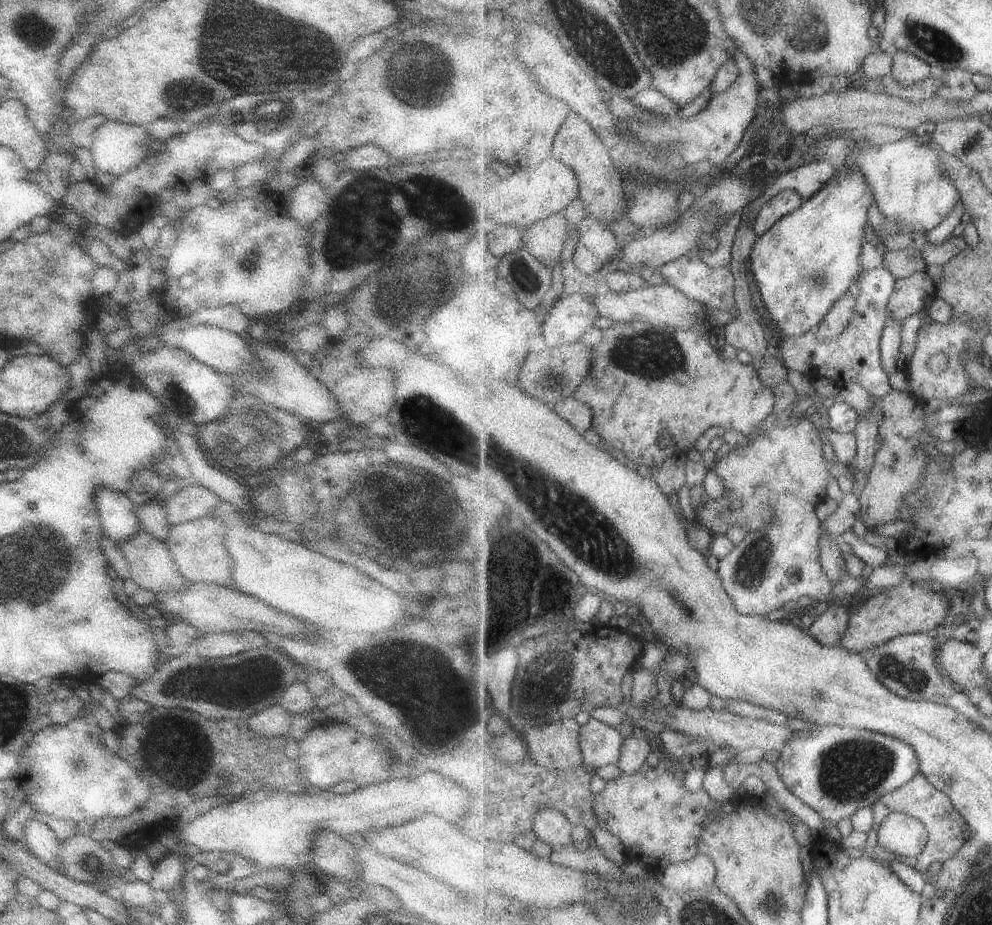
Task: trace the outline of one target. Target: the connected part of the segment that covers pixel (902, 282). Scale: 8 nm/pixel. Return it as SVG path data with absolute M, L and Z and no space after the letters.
M927 270L914 272L911 276L899 279L895 286L888 304L888 318L896 318L902 323L910 316L927 311L929 306L931 306L931 302L938 296L936 282L931 278Z

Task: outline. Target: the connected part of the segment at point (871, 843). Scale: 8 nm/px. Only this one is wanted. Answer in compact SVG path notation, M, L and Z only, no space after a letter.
M923 774L915 775L911 781L906 782L905 785L900 786L896 791L885 794L872 807L874 808L876 825L875 828L868 832L868 843L863 848L864 855L868 858L878 859L879 861L888 860L890 862L897 860L898 855L890 853L878 843L878 828L882 820L885 820L889 816L889 813L907 813L919 819L927 832L927 846L923 850L924 853L921 852L919 856L916 856L915 864L911 864L913 868L926 875L932 862L939 861L939 858L951 858L955 856L961 845L972 836L968 822L960 812L957 812L953 808L949 796L945 792L933 788L933 784Z

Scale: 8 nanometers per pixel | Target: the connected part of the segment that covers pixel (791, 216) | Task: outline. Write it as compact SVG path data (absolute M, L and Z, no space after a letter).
M853 163L841 167L808 201L778 220L755 242L750 254L750 268L766 310L781 328L780 338L796 337L816 330L826 320L827 313L839 302L849 286L859 280L862 272L861 254L866 243L865 232L870 224L870 210L877 198L863 171Z

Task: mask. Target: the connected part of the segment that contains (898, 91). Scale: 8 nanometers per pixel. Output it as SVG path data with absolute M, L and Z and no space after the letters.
M935 67L929 78L920 80L913 86L904 87L896 81L885 84L885 88L881 88L881 90L885 90L889 94L895 94L895 96L903 96L908 101L919 104L935 97L936 92L943 86L943 83L944 70Z

